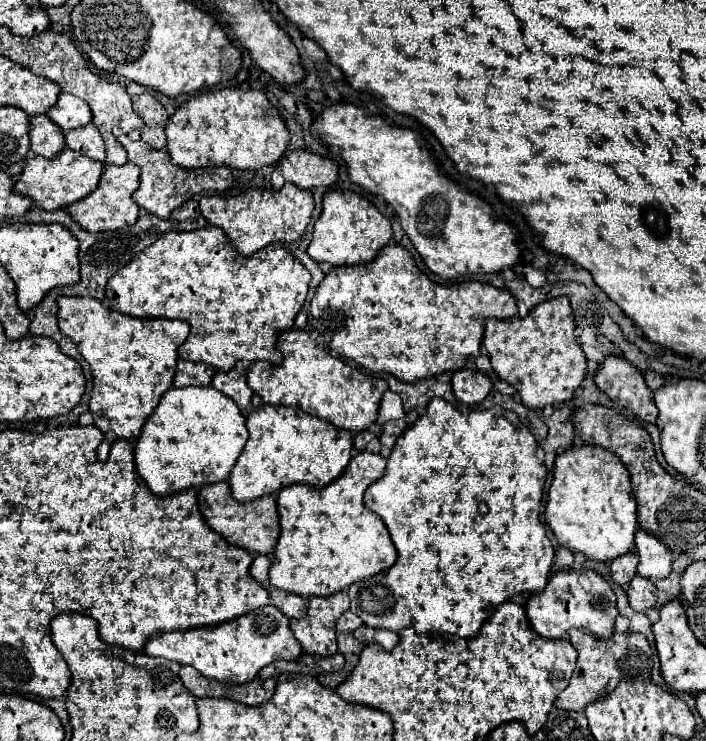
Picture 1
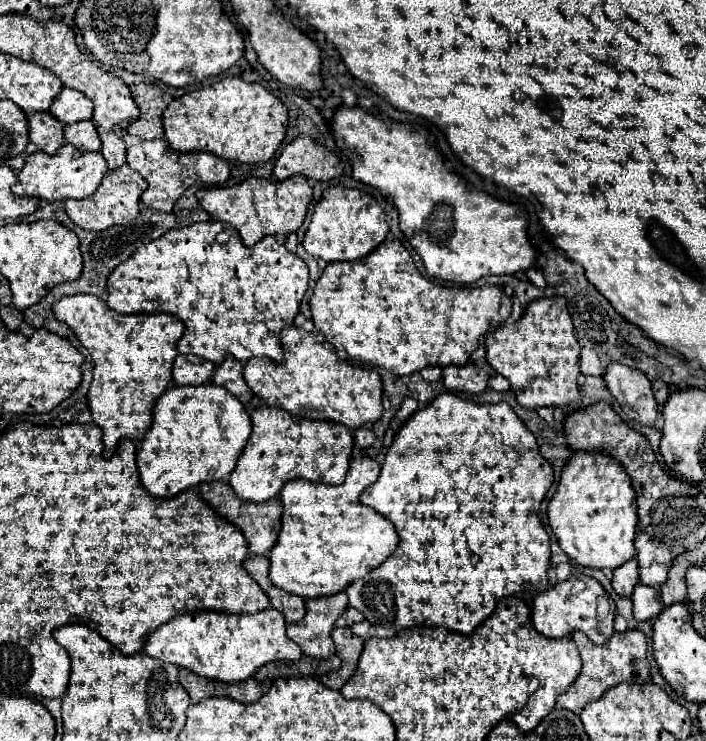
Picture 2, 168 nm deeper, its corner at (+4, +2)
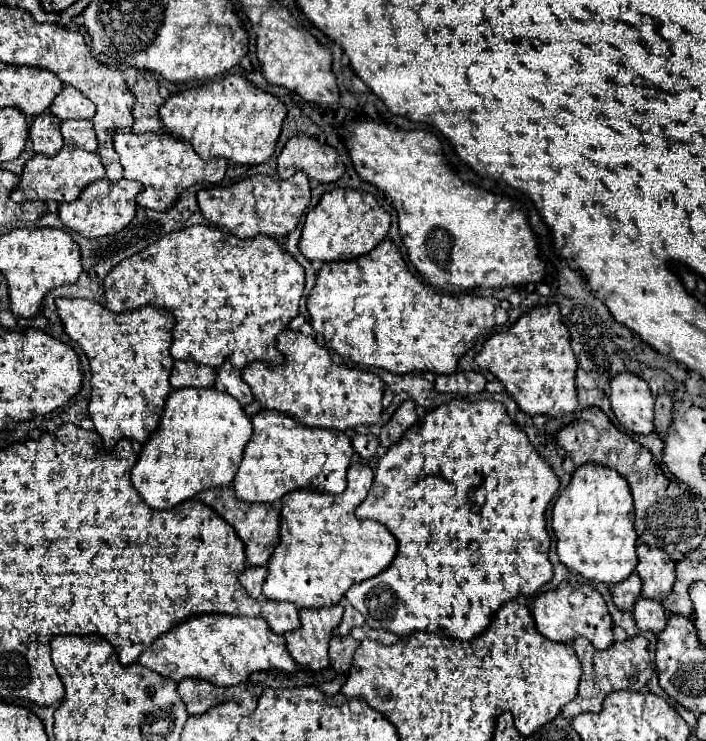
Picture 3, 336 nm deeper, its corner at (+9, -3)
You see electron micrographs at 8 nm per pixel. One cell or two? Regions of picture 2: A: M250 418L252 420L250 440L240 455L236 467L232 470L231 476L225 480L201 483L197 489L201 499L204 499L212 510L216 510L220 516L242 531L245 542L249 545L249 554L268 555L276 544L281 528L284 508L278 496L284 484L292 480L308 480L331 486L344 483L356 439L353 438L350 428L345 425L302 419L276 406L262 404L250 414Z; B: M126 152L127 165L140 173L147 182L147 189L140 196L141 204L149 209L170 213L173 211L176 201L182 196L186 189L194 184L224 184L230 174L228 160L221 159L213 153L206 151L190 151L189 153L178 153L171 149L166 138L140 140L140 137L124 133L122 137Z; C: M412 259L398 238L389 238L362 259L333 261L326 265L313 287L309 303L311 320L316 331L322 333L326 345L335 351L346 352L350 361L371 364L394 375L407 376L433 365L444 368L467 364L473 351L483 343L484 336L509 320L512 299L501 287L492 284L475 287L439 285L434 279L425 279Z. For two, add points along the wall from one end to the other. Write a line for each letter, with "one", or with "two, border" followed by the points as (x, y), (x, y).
A: two, border (228, 479), (227, 481), (232, 490), (241, 499), (252, 501), (277, 499)
B: one
C: one

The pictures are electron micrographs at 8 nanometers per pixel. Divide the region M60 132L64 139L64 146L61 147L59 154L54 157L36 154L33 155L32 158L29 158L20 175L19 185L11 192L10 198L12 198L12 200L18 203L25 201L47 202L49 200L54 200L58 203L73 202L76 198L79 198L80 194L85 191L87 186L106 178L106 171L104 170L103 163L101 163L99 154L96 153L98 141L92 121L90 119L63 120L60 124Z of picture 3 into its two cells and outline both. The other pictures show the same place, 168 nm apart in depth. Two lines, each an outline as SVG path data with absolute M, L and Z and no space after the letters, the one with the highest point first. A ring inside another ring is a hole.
M90 119L63 120L60 124L60 132L64 144L75 146L87 152L97 151L98 141Z
M64 144L57 156L47 157L36 154L29 158L20 175L19 185L12 190L10 198L18 203L49 200L58 203L73 202L87 186L103 178L106 178L106 171L99 154Z

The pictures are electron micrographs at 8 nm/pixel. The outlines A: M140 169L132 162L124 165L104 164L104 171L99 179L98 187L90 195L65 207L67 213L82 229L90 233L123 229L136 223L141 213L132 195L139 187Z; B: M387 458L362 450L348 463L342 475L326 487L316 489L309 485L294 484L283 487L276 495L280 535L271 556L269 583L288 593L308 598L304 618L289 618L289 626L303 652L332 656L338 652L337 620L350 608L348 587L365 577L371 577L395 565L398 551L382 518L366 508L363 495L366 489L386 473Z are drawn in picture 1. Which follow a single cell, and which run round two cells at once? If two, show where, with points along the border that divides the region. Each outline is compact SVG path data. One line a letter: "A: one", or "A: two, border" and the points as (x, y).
A: one
B: two, border (346, 590), (339, 590), (326, 596), (313, 595), (308, 598)

